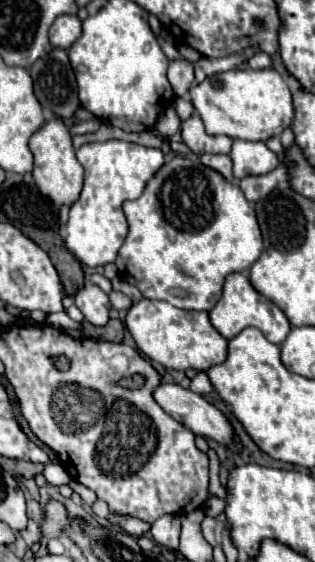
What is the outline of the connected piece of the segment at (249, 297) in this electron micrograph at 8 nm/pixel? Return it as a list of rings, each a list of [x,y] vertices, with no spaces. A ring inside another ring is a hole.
[[[230,273],[226,277],[224,293],[222,293],[220,301],[216,303],[216,307],[208,315],[210,315],[212,325],[218,329],[218,333],[222,337],[226,337],[226,339],[234,339],[234,335],[238,335],[246,327],[256,327],[256,329],[260,329],[264,333],[264,337],[268,341],[280,345],[286,339],[286,335],[290,333],[290,329],[292,329],[286,315],[270,299],[266,299],[262,293],[258,293],[252,287],[252,283],[248,281],[248,277],[242,275],[242,273]]]

